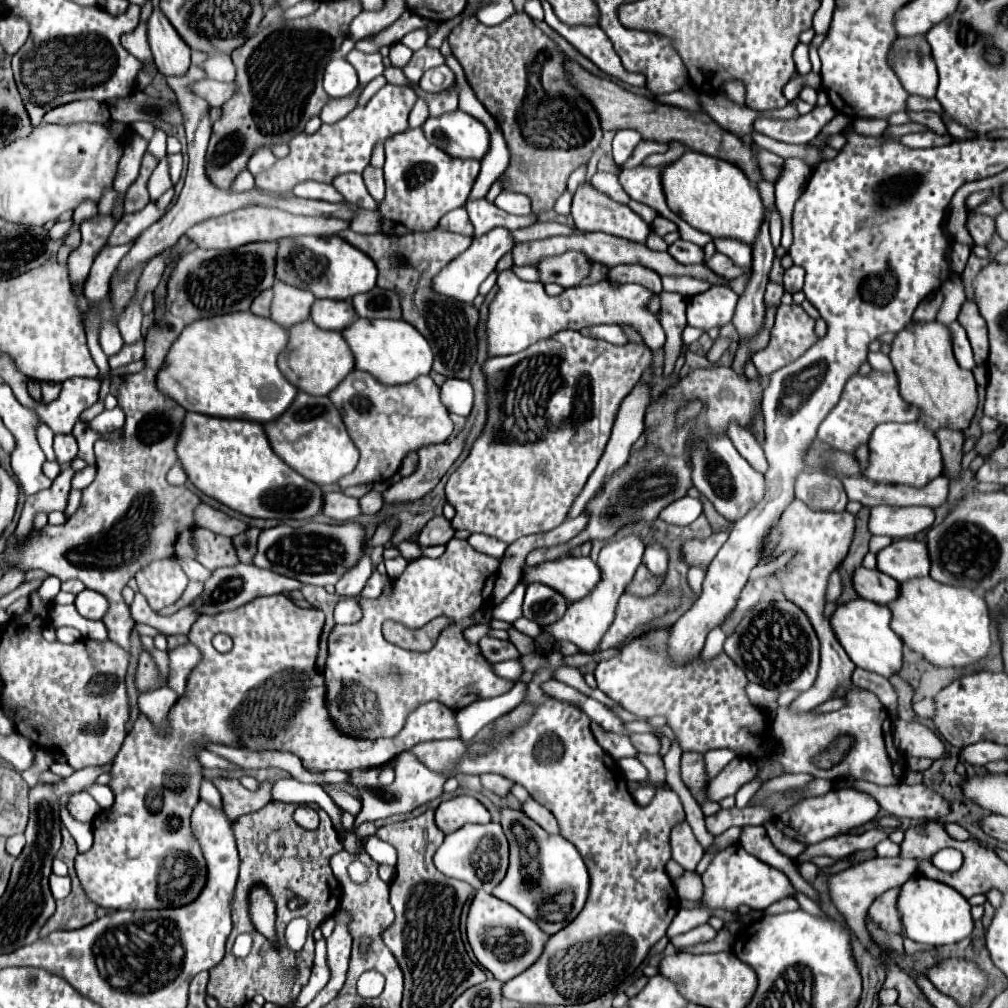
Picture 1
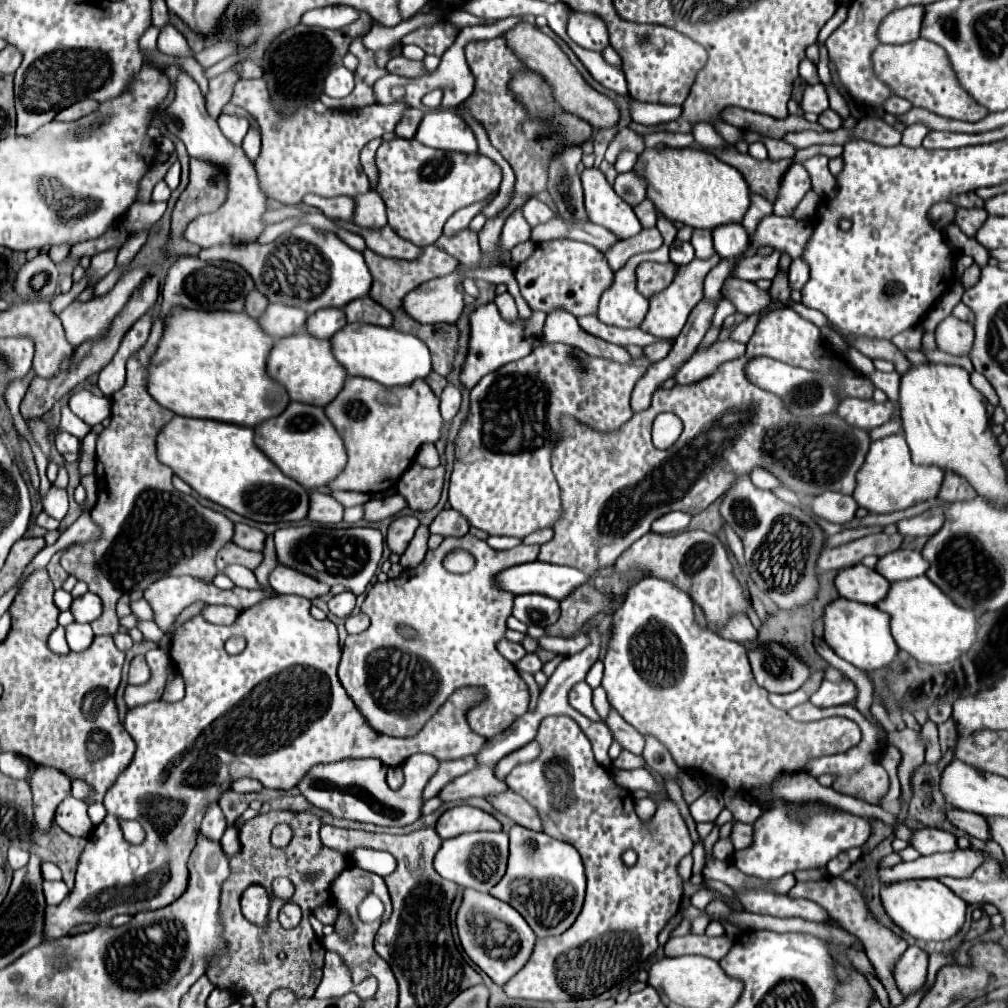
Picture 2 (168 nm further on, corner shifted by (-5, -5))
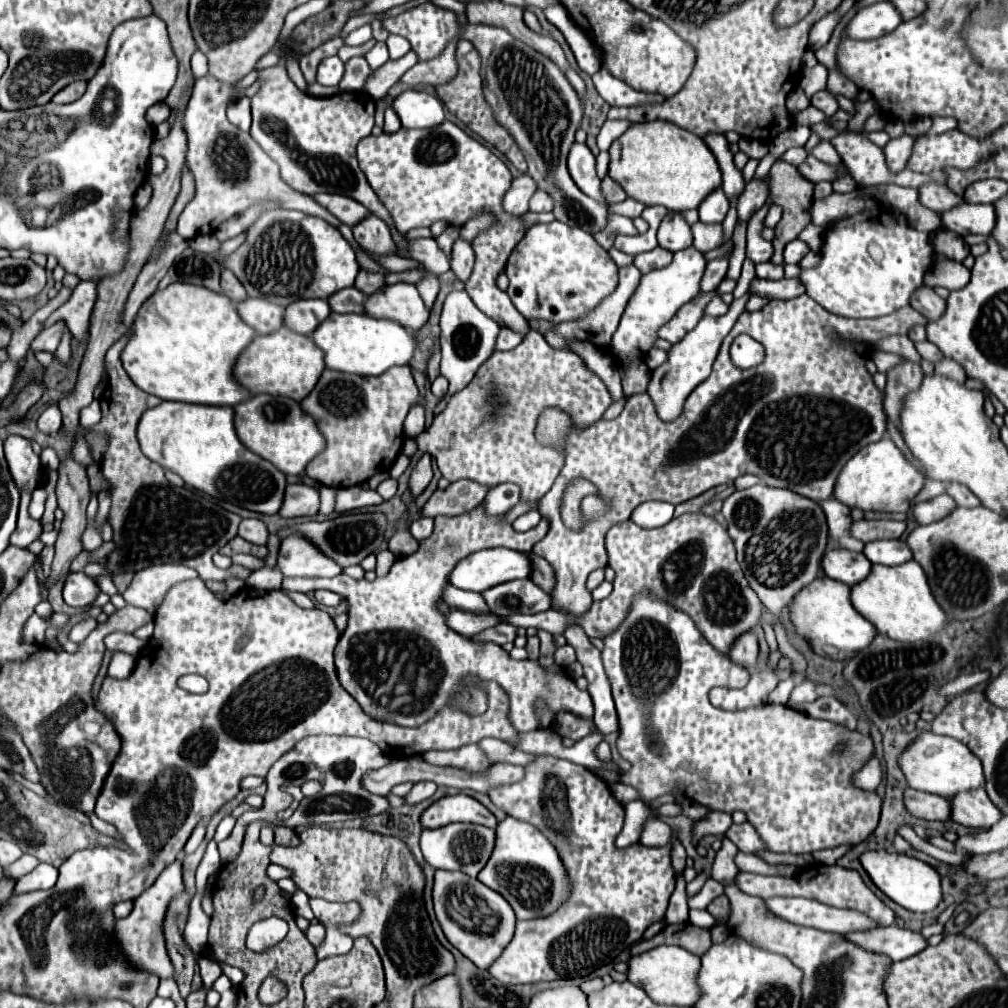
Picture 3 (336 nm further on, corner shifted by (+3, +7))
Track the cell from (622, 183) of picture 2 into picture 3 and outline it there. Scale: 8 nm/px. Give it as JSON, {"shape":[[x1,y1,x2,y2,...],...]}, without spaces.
{"shape":[[611,176,603,178,603,194,607,196,609,204,615,204,615,202,621,202,627,198,627,192,619,184,615,184,615,180]]}

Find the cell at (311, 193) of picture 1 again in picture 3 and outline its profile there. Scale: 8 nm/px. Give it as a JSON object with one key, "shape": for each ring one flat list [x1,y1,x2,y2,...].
{"shape":[[321,192,321,194,313,194,313,198,327,208,337,220,341,220,343,224,351,226,355,224,355,220,359,220,359,216,363,216,363,212,367,212,367,208,363,208,363,204,355,202,349,196,343,194,329,194,329,192]]}

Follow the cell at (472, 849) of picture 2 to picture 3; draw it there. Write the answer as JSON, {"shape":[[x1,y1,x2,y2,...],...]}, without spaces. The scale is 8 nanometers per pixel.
{"shape":[[457,822,457,824,447,824,443,828,437,828,437,830,423,830,421,852,433,868,459,870,459,872,465,872,467,876,477,876,479,870,485,868,487,860,493,854,495,838,497,838,495,830,491,830,487,826]]}

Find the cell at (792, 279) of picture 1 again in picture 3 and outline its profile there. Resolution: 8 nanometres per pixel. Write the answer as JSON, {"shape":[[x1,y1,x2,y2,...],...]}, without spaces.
{"shape":[[791,240,785,246,785,264,799,264,807,252,809,252,807,244,803,244,801,240]]}

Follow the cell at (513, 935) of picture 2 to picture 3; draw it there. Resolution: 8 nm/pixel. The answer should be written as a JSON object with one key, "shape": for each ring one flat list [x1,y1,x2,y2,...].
{"shape":[[435,872,433,886,433,904,437,920,447,936,447,940,467,956,477,968,487,970,511,942,515,932,515,912,509,902,481,884,477,878,469,878,463,872]]}

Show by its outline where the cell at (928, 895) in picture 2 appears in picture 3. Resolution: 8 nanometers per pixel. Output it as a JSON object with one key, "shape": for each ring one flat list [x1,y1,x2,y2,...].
{"shape":[[865,852,861,856,861,864,867,870,867,874,871,876,873,884,885,894,889,896,895,904,911,910,911,912,933,912,941,900,943,900,943,892,941,892,941,876,939,872,915,858,909,858,905,854,891,854,891,852]]}

